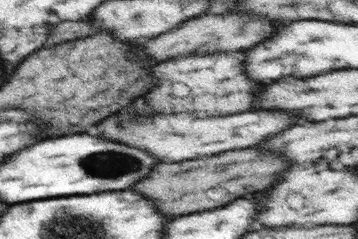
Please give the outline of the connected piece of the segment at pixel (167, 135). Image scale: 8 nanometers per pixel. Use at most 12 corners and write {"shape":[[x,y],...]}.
{"shape":[[284,112],[106,120],[98,136],[158,160],[260,144]]}

